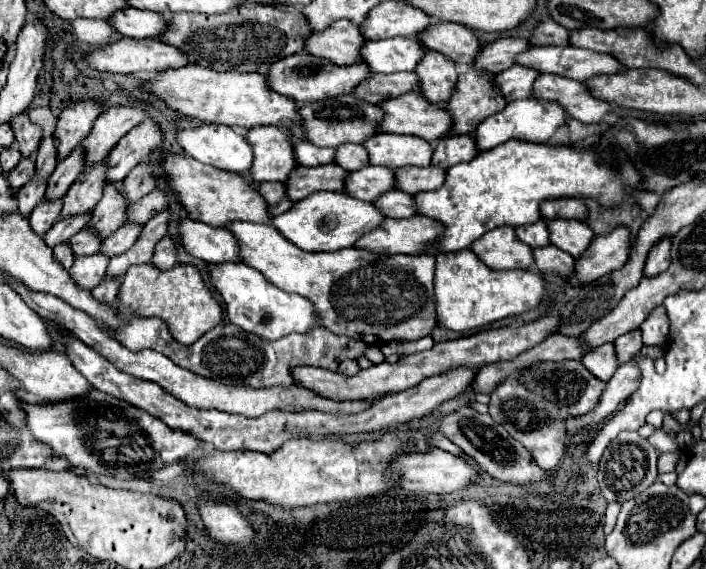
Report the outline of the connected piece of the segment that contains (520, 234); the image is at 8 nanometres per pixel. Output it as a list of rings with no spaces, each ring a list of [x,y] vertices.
[[[544,219],[536,221],[536,223],[530,223],[530,225],[520,225],[516,227],[516,237],[520,241],[524,241],[526,245],[530,245],[532,249],[534,247],[546,247],[550,245],[550,239],[548,239],[548,229],[544,225]]]

